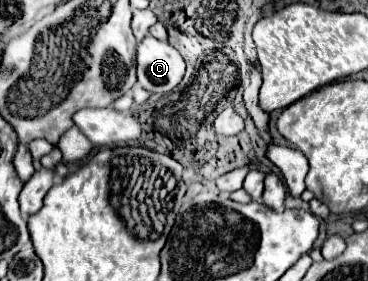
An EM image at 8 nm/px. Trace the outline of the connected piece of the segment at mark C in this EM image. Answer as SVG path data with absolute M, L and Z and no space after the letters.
M146 36L138 44L136 76L144 90L158 94L172 92L180 84L184 70L186 64L180 52L168 42L156 40L154 36Z

